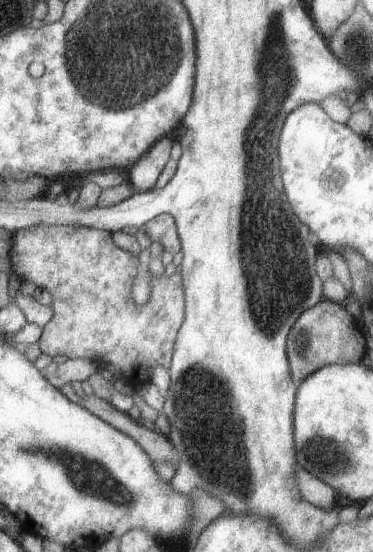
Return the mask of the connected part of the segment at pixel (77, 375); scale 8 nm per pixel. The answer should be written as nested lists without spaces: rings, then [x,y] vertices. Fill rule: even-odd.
[[[69,358],[65,363],[51,363],[43,369],[42,375],[55,387],[79,381],[79,383],[89,380],[89,377],[99,371],[100,363],[86,358]]]

